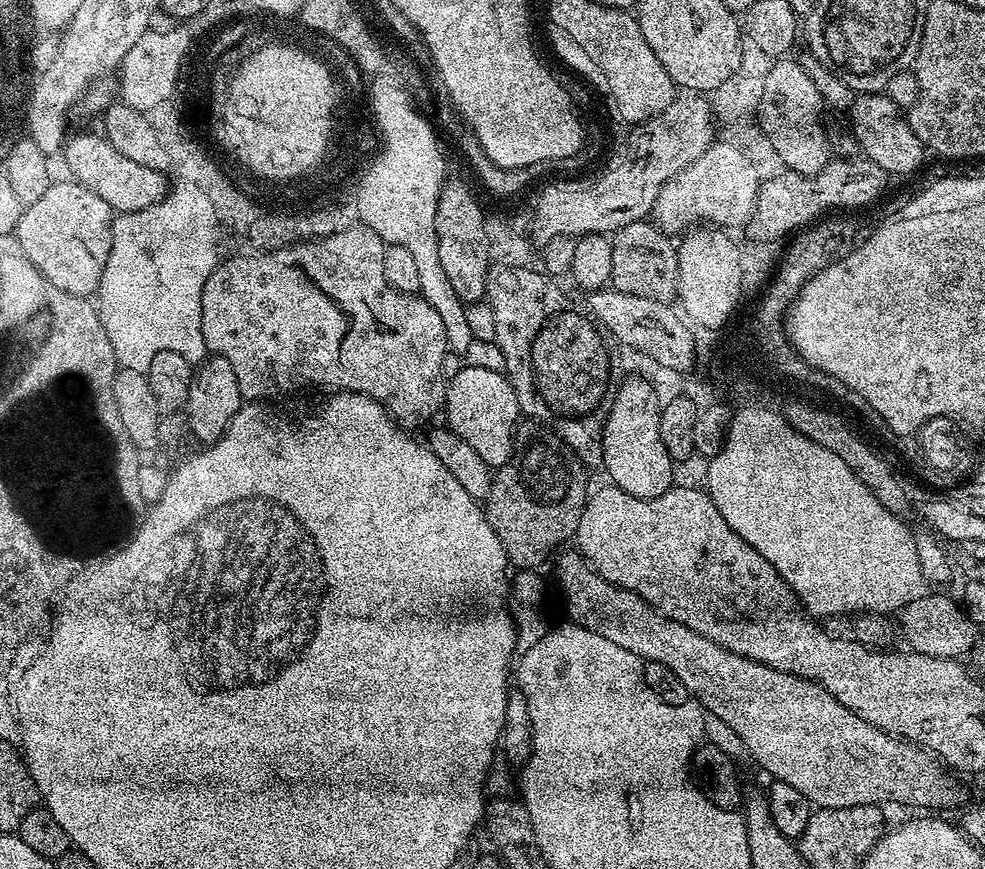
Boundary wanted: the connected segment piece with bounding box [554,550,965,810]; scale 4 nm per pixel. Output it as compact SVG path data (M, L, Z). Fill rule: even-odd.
M561 551L554 560L556 572L560 575L560 592L568 607L567 619L602 634L602 638L622 646L622 650L630 650L630 654L638 654L640 660L662 662L662 666L674 670L682 686L686 686L689 697L697 700L705 713L713 712L744 743L745 750L772 775L773 781L781 780L794 786L794 790L805 796L809 804L816 808L909 804L912 808L924 808L920 810L936 810L932 808L959 809L965 803L961 777L949 771L931 752L901 736L891 736L878 726L870 726L870 722L858 718L854 710L846 710L846 706L842 706L842 702L838 702L838 698L831 696L817 681L774 670L750 658L742 658L710 642L710 638L702 638L702 634L690 630L690 626L682 626L682 622L674 622L657 608L651 608L638 594L606 582L606 578L598 575L579 551L568 551Z

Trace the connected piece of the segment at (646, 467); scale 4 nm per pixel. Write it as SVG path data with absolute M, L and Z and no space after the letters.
M628 380L615 389L612 397L612 408L608 412L608 421L604 423L602 447L604 459L602 468L608 471L608 476L615 487L626 490L626 494L634 494L634 498L658 498L673 487L672 468L674 462L670 454L666 454L666 446L662 446L660 433L661 401L656 401L656 392L644 380Z

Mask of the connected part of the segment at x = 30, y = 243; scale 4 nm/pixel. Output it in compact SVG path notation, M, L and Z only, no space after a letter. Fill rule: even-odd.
M53 182L38 202L27 205L14 235L26 258L58 290L88 298L99 289L109 264L114 213L94 190L75 182L67 183Z

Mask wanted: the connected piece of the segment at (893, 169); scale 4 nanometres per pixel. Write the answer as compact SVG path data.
M884 92L857 95L850 109L850 127L856 135L859 151L872 160L889 177L908 176L920 168L926 157L924 143L914 134L907 115Z

